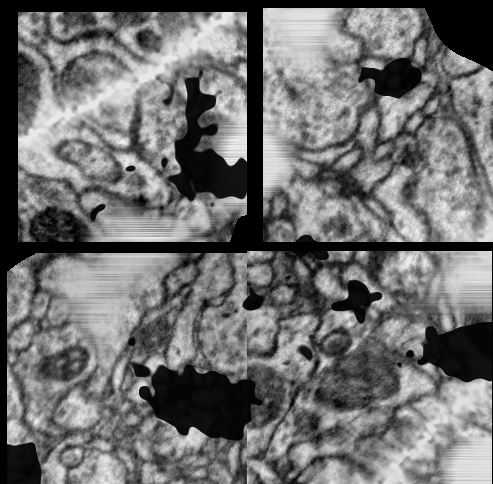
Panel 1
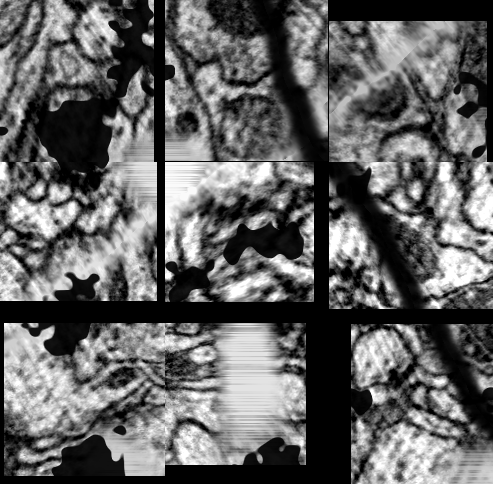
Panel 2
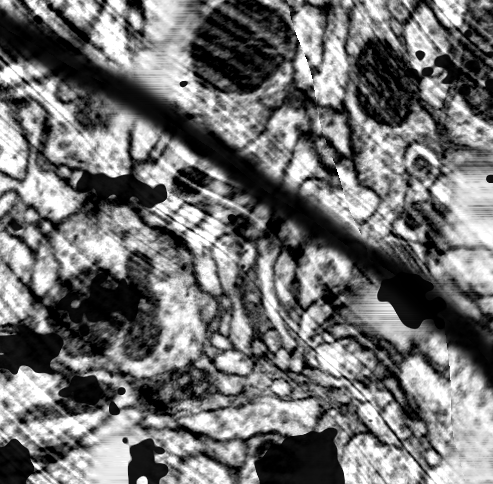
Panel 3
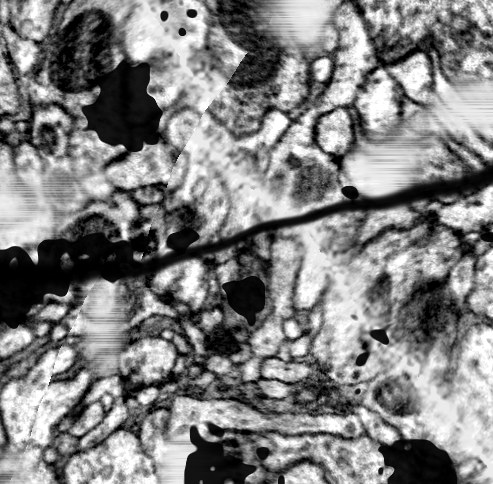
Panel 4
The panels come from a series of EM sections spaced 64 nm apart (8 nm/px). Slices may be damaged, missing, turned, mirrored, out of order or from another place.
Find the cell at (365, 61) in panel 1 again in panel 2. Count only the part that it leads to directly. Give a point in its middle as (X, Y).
(37, 261)

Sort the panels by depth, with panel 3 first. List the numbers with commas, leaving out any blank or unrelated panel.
3, 4, 2, 1

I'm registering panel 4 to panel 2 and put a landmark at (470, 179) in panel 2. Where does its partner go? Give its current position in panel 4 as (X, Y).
(9, 170)

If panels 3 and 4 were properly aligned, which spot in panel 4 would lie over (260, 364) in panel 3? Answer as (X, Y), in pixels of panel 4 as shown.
(243, 366)

